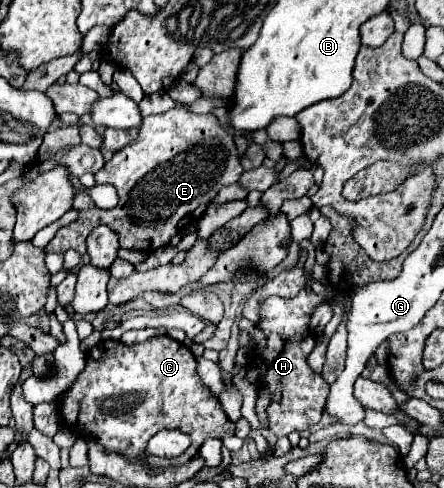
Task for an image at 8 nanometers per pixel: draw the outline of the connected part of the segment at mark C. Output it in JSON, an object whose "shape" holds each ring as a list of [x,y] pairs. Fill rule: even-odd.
{"shape":[[[158,335],[154,339],[148,339],[148,341],[132,345],[132,347],[128,347],[120,341],[112,341],[112,339],[104,341],[104,351],[102,351],[102,347],[92,347],[88,351],[86,367],[74,379],[70,389],[60,397],[58,415],[60,415],[62,423],[68,429],[72,429],[76,435],[90,437],[96,443],[100,443],[108,453],[122,455],[130,461],[144,459],[148,467],[186,463],[198,453],[204,439],[208,439],[208,437],[222,439],[224,433],[234,431],[234,423],[226,417],[218,399],[212,397],[210,391],[200,383],[200,379],[196,375],[196,359],[194,359],[192,351],[188,355],[186,345],[182,345],[182,343],[178,343],[178,341],[174,341],[166,335]],[[130,397],[136,397],[136,401],[128,403]],[[160,429],[180,429],[182,433],[190,435],[192,437],[190,447],[176,459],[160,459],[160,457],[154,457],[154,455],[146,455],[148,439],[154,433],[158,433]]]}

